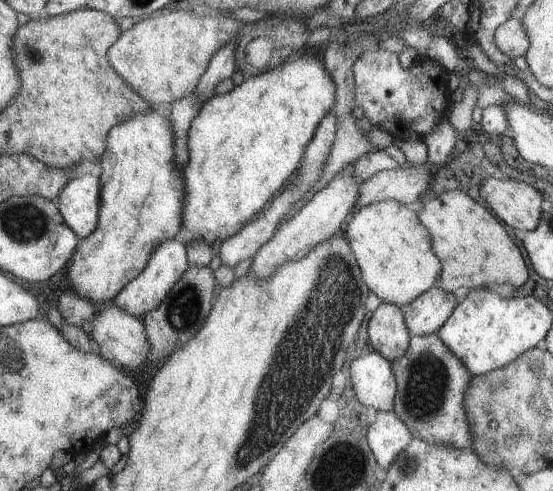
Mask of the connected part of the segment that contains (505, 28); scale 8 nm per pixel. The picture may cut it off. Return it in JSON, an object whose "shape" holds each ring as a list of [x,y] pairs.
{"shape":[[[510,17],[495,30],[496,46],[509,59],[515,59],[517,56],[524,56],[529,47],[529,38],[526,31],[523,30],[522,22]]]}

